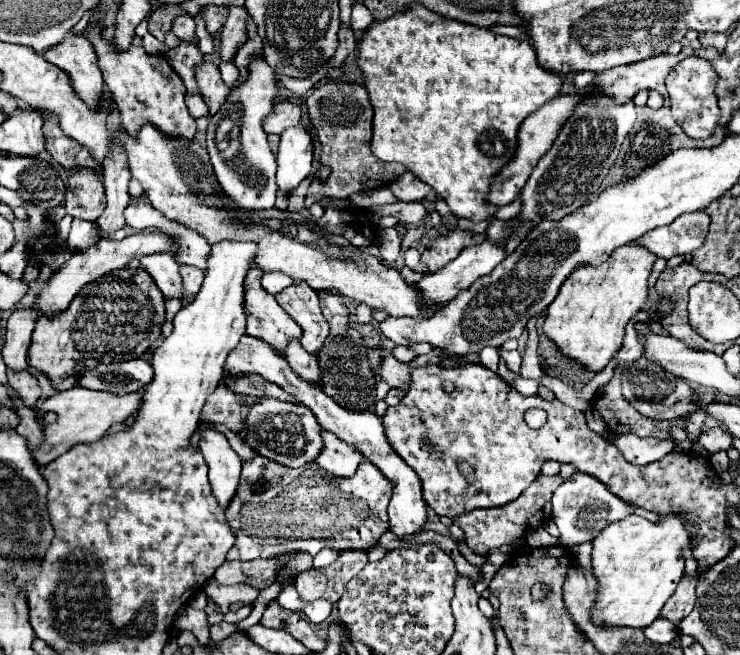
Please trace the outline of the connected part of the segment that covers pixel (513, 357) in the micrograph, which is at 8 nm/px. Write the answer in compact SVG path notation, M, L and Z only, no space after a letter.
M501 349L500 357L505 360L508 369L513 371L517 375L520 375L522 357L520 356L520 353L517 350L505 351Z

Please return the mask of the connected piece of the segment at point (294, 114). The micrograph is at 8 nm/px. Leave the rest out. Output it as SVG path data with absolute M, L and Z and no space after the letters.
M280 101L274 105L272 115L263 122L263 129L267 134L280 135L290 127L296 127L300 123L300 107L290 101Z

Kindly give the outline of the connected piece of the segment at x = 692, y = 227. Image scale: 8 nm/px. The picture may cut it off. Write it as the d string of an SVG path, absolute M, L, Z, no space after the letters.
M700 209L694 213L684 213L670 225L646 233L636 243L644 245L648 251L664 259L670 259L680 253L690 255L694 249L698 249L698 245L702 245L702 239L706 239L708 227L710 215L704 209Z

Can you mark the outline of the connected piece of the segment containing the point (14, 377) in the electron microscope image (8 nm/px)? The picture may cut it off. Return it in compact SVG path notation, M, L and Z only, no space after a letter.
M8 369L8 383L18 391L18 395L24 399L26 407L34 407L36 399L40 397L38 379L30 371L14 373L14 369Z

